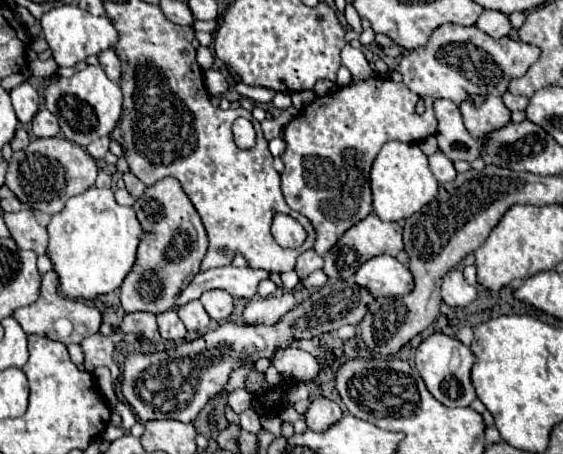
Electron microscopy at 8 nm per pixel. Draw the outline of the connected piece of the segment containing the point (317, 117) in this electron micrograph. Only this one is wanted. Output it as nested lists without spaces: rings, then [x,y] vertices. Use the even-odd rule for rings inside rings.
[[[364,79],[360,83],[340,87],[332,93],[326,93],[322,97],[316,97],[304,111],[300,111],[286,127],[284,127],[284,141],[286,151],[282,155],[282,161],[286,169],[282,171],[282,191],[286,197],[286,203],[308,217],[316,231],[314,251],[318,255],[324,255],[344,231],[348,231],[352,225],[362,221],[372,211],[372,193],[368,185],[368,173],[372,167],[372,161],[380,147],[386,141],[406,141],[406,143],[420,143],[426,137],[436,133],[436,117],[432,113],[432,101],[426,97],[426,111],[422,115],[416,113],[416,101],[418,95],[412,93],[404,83],[394,83],[390,79]]]

